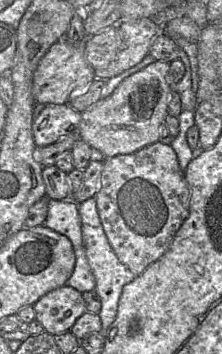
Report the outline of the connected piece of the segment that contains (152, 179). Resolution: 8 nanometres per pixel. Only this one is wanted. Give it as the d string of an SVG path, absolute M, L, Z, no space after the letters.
M161 142L103 161L100 189L94 196L97 211L113 251L135 275L166 253L188 216L190 190L184 174L176 152Z

